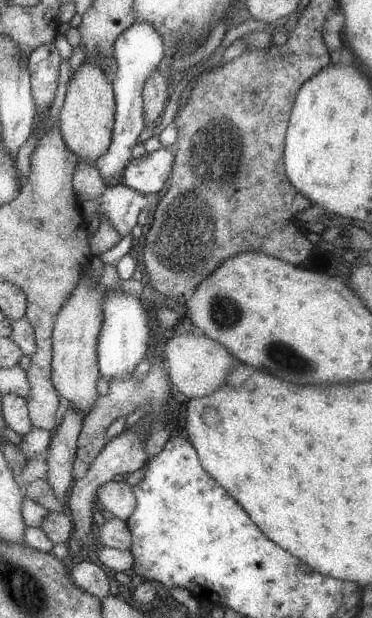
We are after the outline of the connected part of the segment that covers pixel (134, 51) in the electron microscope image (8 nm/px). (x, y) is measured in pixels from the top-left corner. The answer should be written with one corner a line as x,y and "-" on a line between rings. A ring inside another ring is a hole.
146,21
131,24
114,41
113,44
116,70
112,78
112,94
114,97
114,122
112,125
112,136
108,150
97,161
93,162
94,168
104,179
107,185
119,185
115,181
127,161
130,160
131,150
135,146
137,136
144,129
142,120
142,87
147,76
158,66
163,57
163,42
157,30

